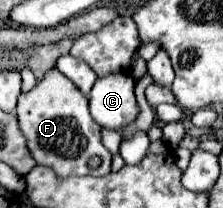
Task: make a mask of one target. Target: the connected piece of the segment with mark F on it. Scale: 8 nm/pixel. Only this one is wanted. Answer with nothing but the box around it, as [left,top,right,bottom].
[17,69,111,177]

